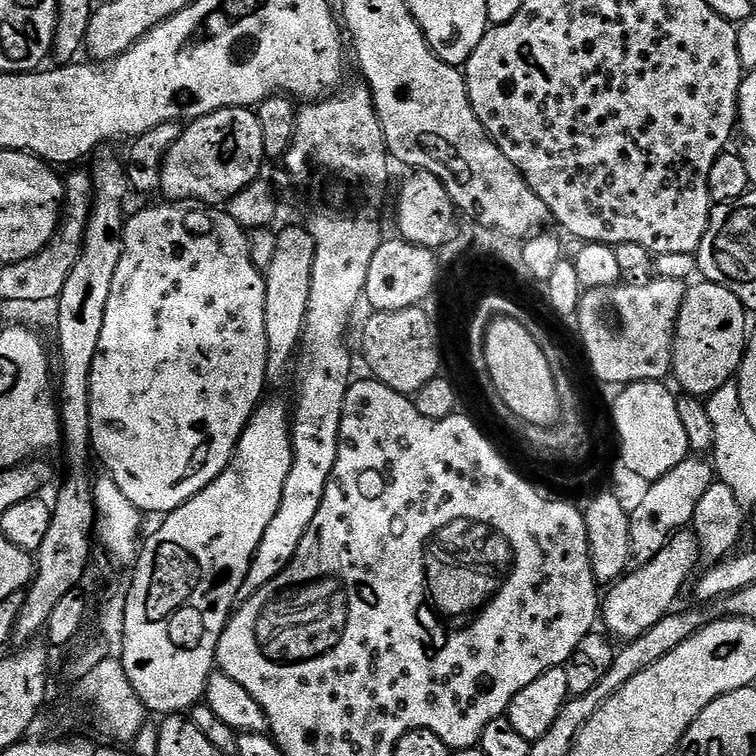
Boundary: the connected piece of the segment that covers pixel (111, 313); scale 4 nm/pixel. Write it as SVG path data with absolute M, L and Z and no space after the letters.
M160 202L157 208L144 208L127 217L124 221L124 249L122 258L118 258L118 268L114 270L114 280L110 282L110 298L106 298L106 318L102 318L102 338L98 338L98 350L94 354L94 366L90 370L90 430L92 431L92 451L95 459L101 465L110 470L114 482L118 484L122 493L144 514L149 512L160 512L167 514L182 506L190 498L194 498L202 491L207 484L214 482L218 474L232 461L232 455L236 453L236 444L248 419L254 414L254 410L265 399L264 384L269 383L268 379L268 343L266 342L266 276L263 271L256 269L256 264L251 260L252 248L248 245L249 233L245 228L231 217L227 210L221 210L216 206L185 206L180 202Z

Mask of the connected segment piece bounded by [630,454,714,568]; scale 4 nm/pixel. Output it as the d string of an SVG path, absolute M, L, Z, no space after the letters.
M689 455L688 459L678 462L674 470L670 470L662 478L651 481L644 492L644 497L630 512L630 538L632 539L631 563L636 568L646 566L677 532L687 529L692 523L698 502L702 494L710 488L714 481L714 465L711 459L699 455Z

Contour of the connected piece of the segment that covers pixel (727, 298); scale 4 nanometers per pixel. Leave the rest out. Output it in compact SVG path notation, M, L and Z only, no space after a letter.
M699 282L687 289L676 323L676 337L672 347L671 375L690 396L707 398L718 386L733 379L740 371L750 329L743 302L730 290L717 284Z

